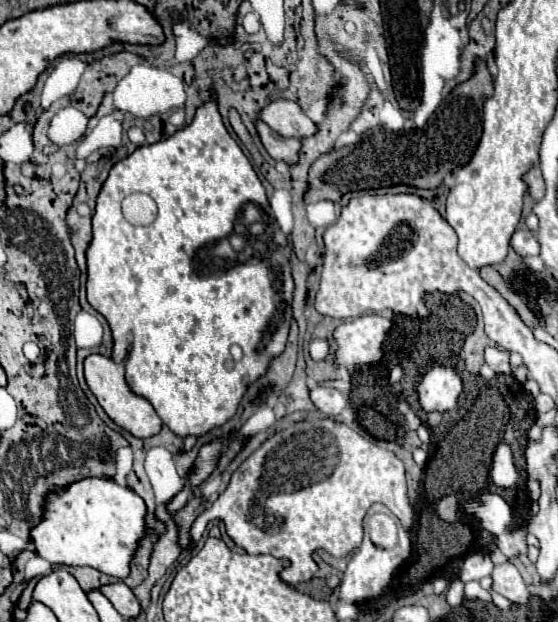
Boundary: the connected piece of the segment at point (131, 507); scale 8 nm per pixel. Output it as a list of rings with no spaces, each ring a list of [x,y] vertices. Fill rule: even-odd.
[[[84,478],[80,482],[74,482],[70,488],[52,492],[48,496],[46,516],[36,528],[32,528],[30,536],[36,544],[36,554],[52,564],[90,566],[102,574],[124,580],[130,574],[130,562],[138,550],[138,544],[146,536],[146,504],[134,490],[122,488],[114,480]]]

